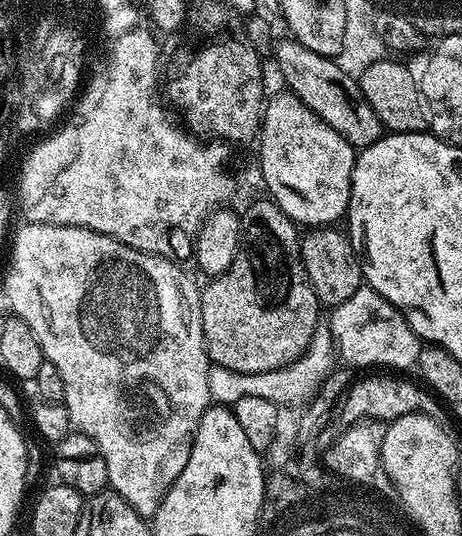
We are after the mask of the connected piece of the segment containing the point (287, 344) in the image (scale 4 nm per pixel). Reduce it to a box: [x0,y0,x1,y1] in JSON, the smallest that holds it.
[200,199,322,373]

